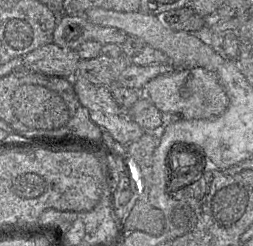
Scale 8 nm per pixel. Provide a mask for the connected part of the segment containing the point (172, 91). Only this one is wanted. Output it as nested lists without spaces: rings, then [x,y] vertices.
[[[201,67],[175,69],[171,73],[159,75],[150,80],[140,93],[167,117],[167,121],[175,118],[215,119],[221,116],[229,106],[229,98],[217,75]]]

